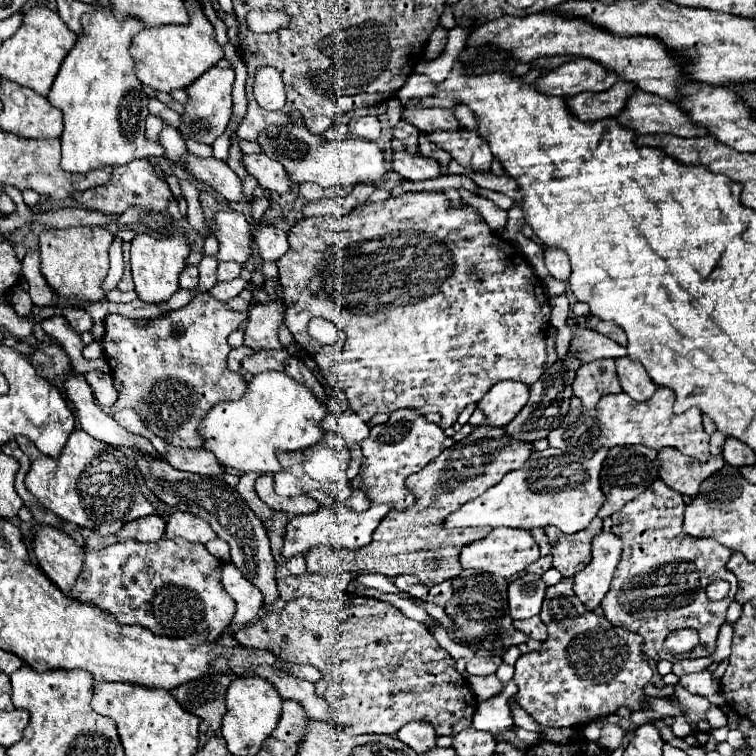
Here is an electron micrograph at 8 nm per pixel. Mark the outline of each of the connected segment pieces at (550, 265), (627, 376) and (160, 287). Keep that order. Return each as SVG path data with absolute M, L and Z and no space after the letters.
M544 248L544 262L546 262L546 268L550 270L550 276L554 276L556 280L568 282L570 262L568 262L566 252L562 252L558 248Z
M616 358L616 374L622 390L638 402L648 400L656 392L656 384L650 380L640 362L630 358Z
M174 226L170 234L152 234L152 232L140 232L132 240L130 250L130 264L132 264L132 276L136 284L138 298L144 302L164 302L168 300L180 286L178 278L182 270L186 268L186 258L190 254L190 244L182 228Z

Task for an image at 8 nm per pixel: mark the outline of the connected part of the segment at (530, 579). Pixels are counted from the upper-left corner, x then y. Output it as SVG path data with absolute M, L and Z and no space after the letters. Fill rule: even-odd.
M524 574L518 580L510 582L508 586L510 616L514 620L536 616L540 612L546 588L548 588L546 582L538 574Z

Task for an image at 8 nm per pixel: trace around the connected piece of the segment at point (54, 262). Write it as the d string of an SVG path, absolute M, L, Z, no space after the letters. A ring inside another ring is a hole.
M80 226L40 232L40 256L44 278L58 292L60 298L72 298L76 306L80 302L106 300L106 294L100 286L108 274L108 248L112 240L114 234L108 232L108 228L104 226Z

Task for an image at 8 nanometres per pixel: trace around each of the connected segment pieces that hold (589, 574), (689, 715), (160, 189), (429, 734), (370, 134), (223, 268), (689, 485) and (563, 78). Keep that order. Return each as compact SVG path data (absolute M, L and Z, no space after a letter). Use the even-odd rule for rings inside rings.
M600 532L592 540L590 564L574 576L574 592L588 610L600 606L600 600L610 588L612 574L622 556L622 540L612 532Z
M676 686L676 698L680 702L680 706L684 708L684 716L688 722L698 724L700 720L706 718L706 712L710 710L710 700L706 696L698 696L698 694L690 694L686 688Z
M134 160L134 162L128 162L126 166L116 166L108 184L96 186L86 192L78 192L78 194L74 194L74 198L78 204L82 204L82 208L98 210L104 214L120 216L130 204L164 214L168 200L172 198L172 192L168 188L168 184L156 176L156 172L148 160Z
M408 722L398 734L394 734L394 738L408 744L418 754L436 746L436 732L432 726L426 726L426 722Z
M362 116L362 118L354 118L350 124L350 136L352 138L362 138L362 140L376 140L380 136L382 124L376 116Z
M218 262L216 276L218 276L220 282L232 280L232 278L236 278L240 274L240 268L242 268L242 264L238 264L238 262Z
M674 448L660 450L660 478L676 492L686 496L698 496L700 482L710 478L710 474L722 470L724 458L710 456L708 462L698 462Z
M578 56L578 58L562 64L560 68L540 76L534 84L544 94L570 98L580 92L608 90L618 80L620 80L620 74L606 70L596 60Z

